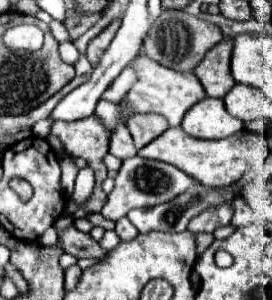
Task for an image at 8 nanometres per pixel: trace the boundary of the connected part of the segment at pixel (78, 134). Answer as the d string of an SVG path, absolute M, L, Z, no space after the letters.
M93 114L91 118L83 118L79 122L53 122L51 134L63 142L67 154L85 158L89 168L93 168L95 190L91 200L87 202L87 210L99 212L107 200L107 194L103 192L101 184L107 178L107 168L103 164L103 158L109 152L111 130L107 130L107 126L99 122L99 116Z

